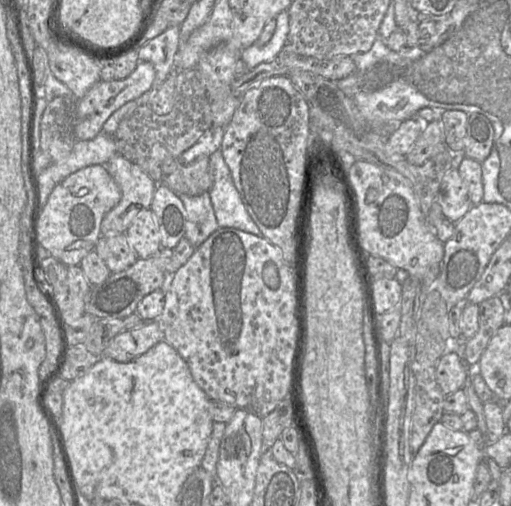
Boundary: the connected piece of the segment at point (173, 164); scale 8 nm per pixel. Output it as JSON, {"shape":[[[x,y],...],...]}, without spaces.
{"shape":[[[201,155],[189,164],[182,164],[177,159],[166,159],[162,164],[162,180],[176,194],[197,196],[203,192],[209,192],[213,184],[213,176],[209,166],[209,156]]]}

